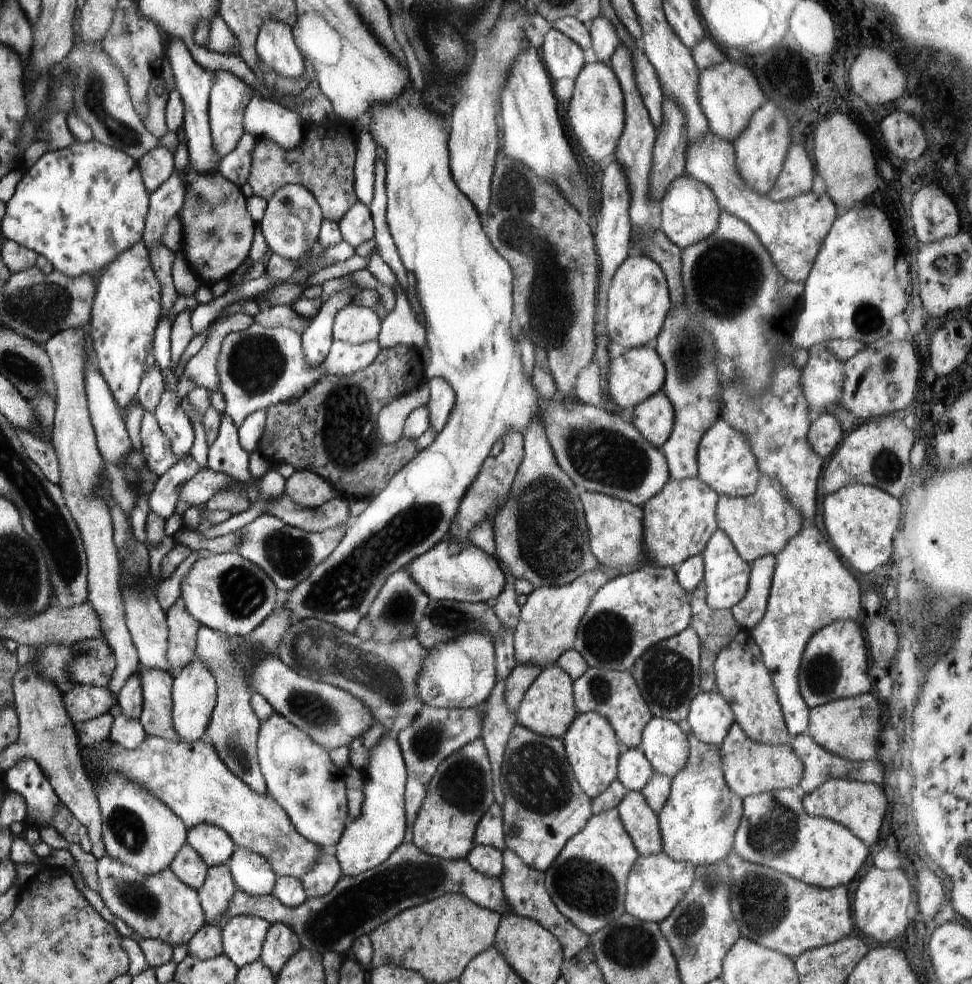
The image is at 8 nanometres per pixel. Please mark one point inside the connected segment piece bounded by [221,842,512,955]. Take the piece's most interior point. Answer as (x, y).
(356, 905)

